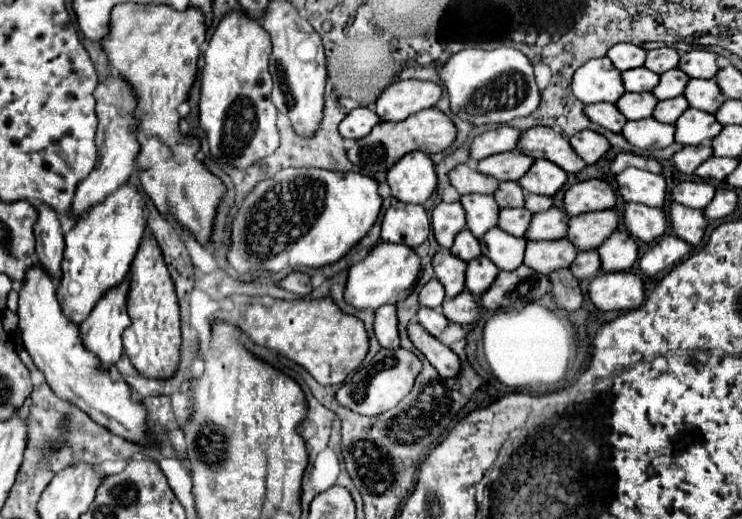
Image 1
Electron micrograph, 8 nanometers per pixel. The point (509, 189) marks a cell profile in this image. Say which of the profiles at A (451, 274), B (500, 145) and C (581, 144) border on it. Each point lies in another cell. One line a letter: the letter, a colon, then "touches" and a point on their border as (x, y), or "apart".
A: apart
B: apart
C: apart

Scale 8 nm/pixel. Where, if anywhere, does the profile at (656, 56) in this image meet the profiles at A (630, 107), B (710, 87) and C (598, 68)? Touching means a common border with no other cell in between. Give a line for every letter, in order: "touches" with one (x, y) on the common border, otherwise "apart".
A: apart
B: apart
C: apart

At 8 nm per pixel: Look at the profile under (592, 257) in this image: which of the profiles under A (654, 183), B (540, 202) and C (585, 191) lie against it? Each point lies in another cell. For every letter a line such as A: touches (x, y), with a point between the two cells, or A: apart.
A: apart
B: apart
C: apart

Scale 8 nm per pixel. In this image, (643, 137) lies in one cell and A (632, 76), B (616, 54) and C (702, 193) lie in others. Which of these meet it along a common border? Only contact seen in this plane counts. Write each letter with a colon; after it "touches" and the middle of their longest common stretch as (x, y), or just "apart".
A: apart
B: apart
C: apart

